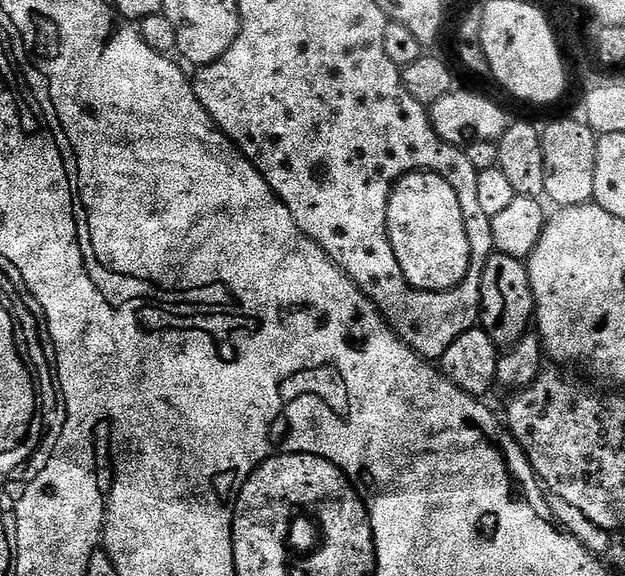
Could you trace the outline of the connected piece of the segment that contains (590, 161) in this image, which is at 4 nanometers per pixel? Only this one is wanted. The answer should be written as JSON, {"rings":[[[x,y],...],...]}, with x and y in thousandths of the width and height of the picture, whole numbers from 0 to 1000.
{"rings":[[[934,207],[885,208],[866,229],[869,253],[869,316],[872,340],[886,347],[891,361],[941,354],[952,330],[952,274],[957,238]]]}

